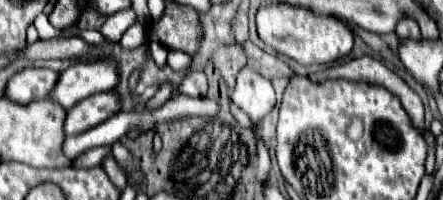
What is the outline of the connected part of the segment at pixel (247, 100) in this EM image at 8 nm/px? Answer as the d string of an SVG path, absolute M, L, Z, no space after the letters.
M243 68L237 76L235 90L231 100L237 108L241 108L257 128L261 120L273 110L275 106L275 90L267 78L251 68Z

